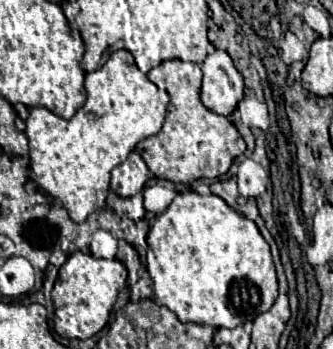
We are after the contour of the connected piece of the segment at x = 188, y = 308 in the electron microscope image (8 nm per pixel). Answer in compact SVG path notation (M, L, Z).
M176 194L166 212L156 216L146 240L146 269L154 282L154 300L170 308L184 324L196 322L214 328L236 328L266 312L278 297L277 275L268 242L252 220L232 210L216 194Z

